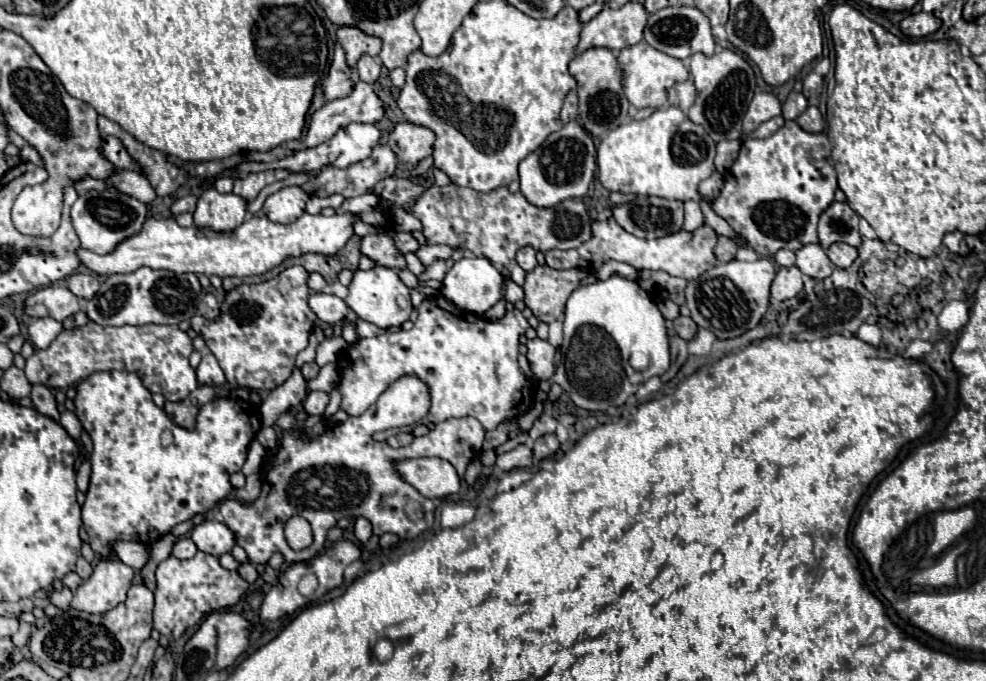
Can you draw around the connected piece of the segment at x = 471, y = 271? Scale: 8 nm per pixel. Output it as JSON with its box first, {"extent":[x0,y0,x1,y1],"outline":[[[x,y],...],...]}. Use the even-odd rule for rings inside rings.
{"extent":[440,258,502,316],"outline":[[[462,258],[446,272],[440,294],[458,308],[482,316],[502,298],[502,274],[484,258]]]}

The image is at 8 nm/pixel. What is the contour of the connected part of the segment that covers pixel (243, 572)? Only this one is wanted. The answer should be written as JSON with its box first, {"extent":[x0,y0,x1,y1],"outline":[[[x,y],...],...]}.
{"extent":[238,564,260,584],"outline":[[[242,564],[240,568],[238,568],[238,572],[240,572],[240,576],[244,576],[244,580],[248,580],[250,584],[254,584],[256,580],[260,580],[260,574],[258,574],[258,570],[256,570],[256,566],[254,564]]]}

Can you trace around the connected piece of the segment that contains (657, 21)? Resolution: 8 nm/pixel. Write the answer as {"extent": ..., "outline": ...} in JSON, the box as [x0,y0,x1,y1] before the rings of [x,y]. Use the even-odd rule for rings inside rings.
{"extent":[644,6,714,58],"outline":[[[672,6],[672,8],[662,8],[660,12],[650,14],[648,24],[644,28],[644,40],[654,46],[656,50],[674,56],[674,58],[688,58],[696,52],[702,52],[706,56],[714,54],[714,36],[712,36],[712,28],[710,28],[710,20],[704,12],[700,12],[698,8],[688,8],[688,6]]]}

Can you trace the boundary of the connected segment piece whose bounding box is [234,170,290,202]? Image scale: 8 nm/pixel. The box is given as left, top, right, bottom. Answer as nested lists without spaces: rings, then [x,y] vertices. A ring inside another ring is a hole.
[[[266,170],[266,172],[256,172],[256,174],[248,174],[246,178],[238,178],[234,180],[234,194],[242,196],[246,202],[254,200],[258,196],[258,192],[268,186],[274,184],[278,180],[284,180],[290,172],[288,170]]]

